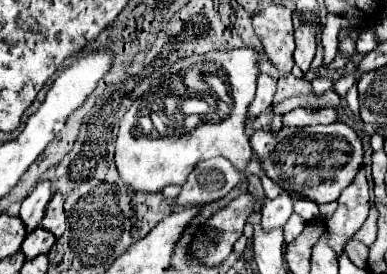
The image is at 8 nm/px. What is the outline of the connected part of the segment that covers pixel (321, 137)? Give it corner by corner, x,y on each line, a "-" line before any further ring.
344,122
308,128
282,126
278,132
256,130
250,136
250,146
270,180
286,190
296,190
316,204
334,202
362,166
362,142

